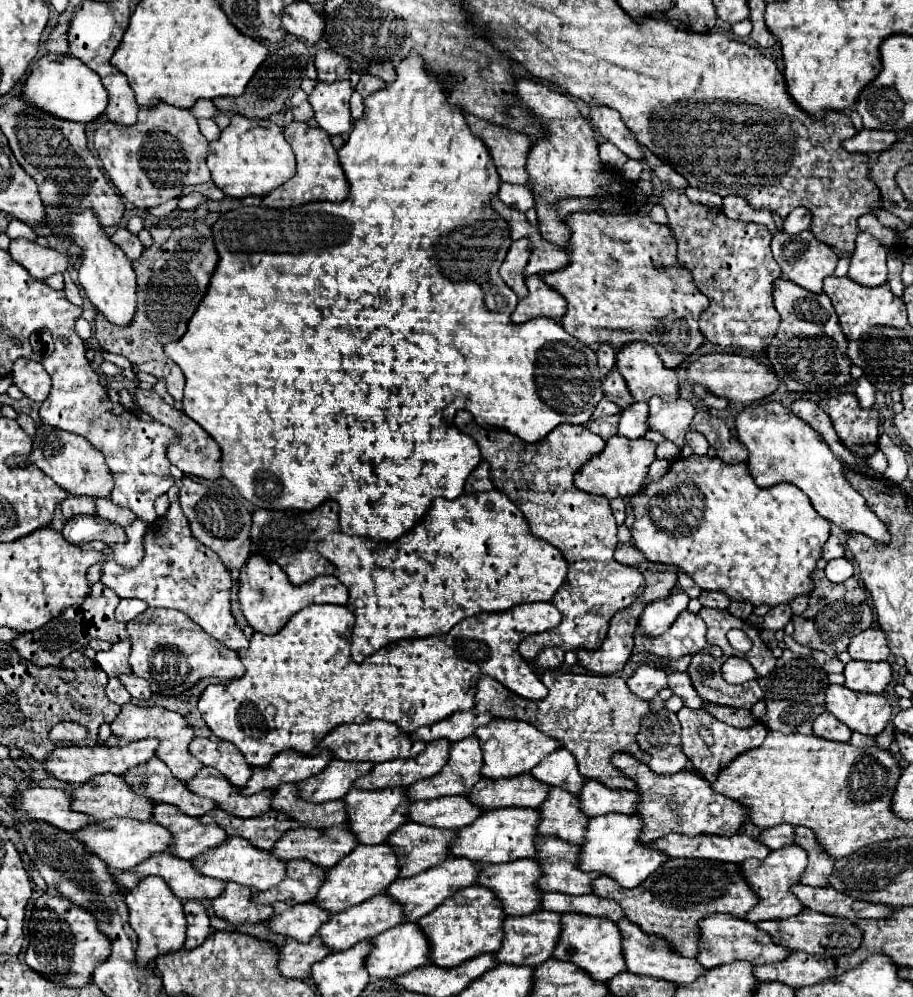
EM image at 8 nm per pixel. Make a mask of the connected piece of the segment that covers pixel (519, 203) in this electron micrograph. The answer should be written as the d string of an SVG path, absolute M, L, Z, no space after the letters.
M501 184L499 188L499 200L511 208L517 208L521 212L527 212L533 208L533 196L525 186L515 186L515 184Z

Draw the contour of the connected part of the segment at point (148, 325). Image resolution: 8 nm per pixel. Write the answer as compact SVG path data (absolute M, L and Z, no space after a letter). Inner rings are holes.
M183 222L181 228L169 228L161 224L151 226L149 232L155 244L145 248L143 254L137 260L133 260L133 264L137 264L139 278L137 312L133 316L133 322L127 326L115 326L109 320L105 320L103 314L97 314L95 338L103 350L129 358L139 372L153 374L157 380L165 382L167 392L175 400L181 400L185 378L177 364L165 356L163 346L167 342L179 340L185 334L187 322L193 316L197 304L201 302L219 258L213 248L211 226L205 222Z

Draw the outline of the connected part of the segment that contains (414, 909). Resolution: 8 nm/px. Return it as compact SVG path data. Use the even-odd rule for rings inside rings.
M453 858L449 860L449 864L441 864L441 868L429 868L429 872L421 872L421 876L397 878L387 888L387 894L397 902L405 904L405 908L409 908L409 922L417 922L427 912L433 912L447 896L453 896L453 892L457 892L459 888L473 886L477 882L479 872L481 872L481 864L467 858Z

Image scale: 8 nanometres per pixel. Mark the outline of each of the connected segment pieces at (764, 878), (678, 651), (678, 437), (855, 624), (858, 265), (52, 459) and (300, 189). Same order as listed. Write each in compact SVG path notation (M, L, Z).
M791 844L789 848L773 850L771 856L765 860L745 860L741 864L745 878L749 880L749 886L753 888L753 892L757 892L761 896L761 904L757 908L753 908L753 912L749 912L749 916L745 916L745 920L749 920L749 922L781 920L781 918L791 918L791 916L797 916L799 912L803 912L805 906L791 892L791 886L799 882L801 874L807 868L807 862L809 862L807 852L797 844Z
M685 610L681 612L681 616L677 616L667 632L653 638L643 636L643 648L657 658L677 660L685 654L695 654L703 650L707 646L705 632L705 622L697 614Z
M661 398L649 400L649 428L661 432L667 440L673 440L679 448L685 444L685 434L695 416L695 408L689 400L663 402Z
M813 570L811 580L815 584L813 592L809 594L809 606L803 614L793 616L791 622L795 626L793 638L807 648L827 652L829 656L837 656L847 650L849 640L859 632L867 630L873 624L873 612L867 604L867 592L857 578L849 578L841 584L827 580L823 570Z
M859 232L855 250L851 254L849 278L863 286L885 284L887 278L887 250L869 234Z
M39 424L35 436L33 436L33 452L29 454L29 462L41 468L49 478L53 478L61 488L65 488L69 494L81 496L95 496L95 498L109 498L109 492L113 488L109 468L105 464L105 458L101 452L79 434L71 434L59 428L43 426Z
M291 122L285 128L285 138L293 148L293 154L297 158L297 172L293 178L289 178L285 184L275 188L271 194L263 196L263 206L273 208L289 208L305 202L315 200L327 200L327 202L341 202L347 196L347 180L343 174L343 168L337 158L337 150L331 144L331 136L309 122Z

